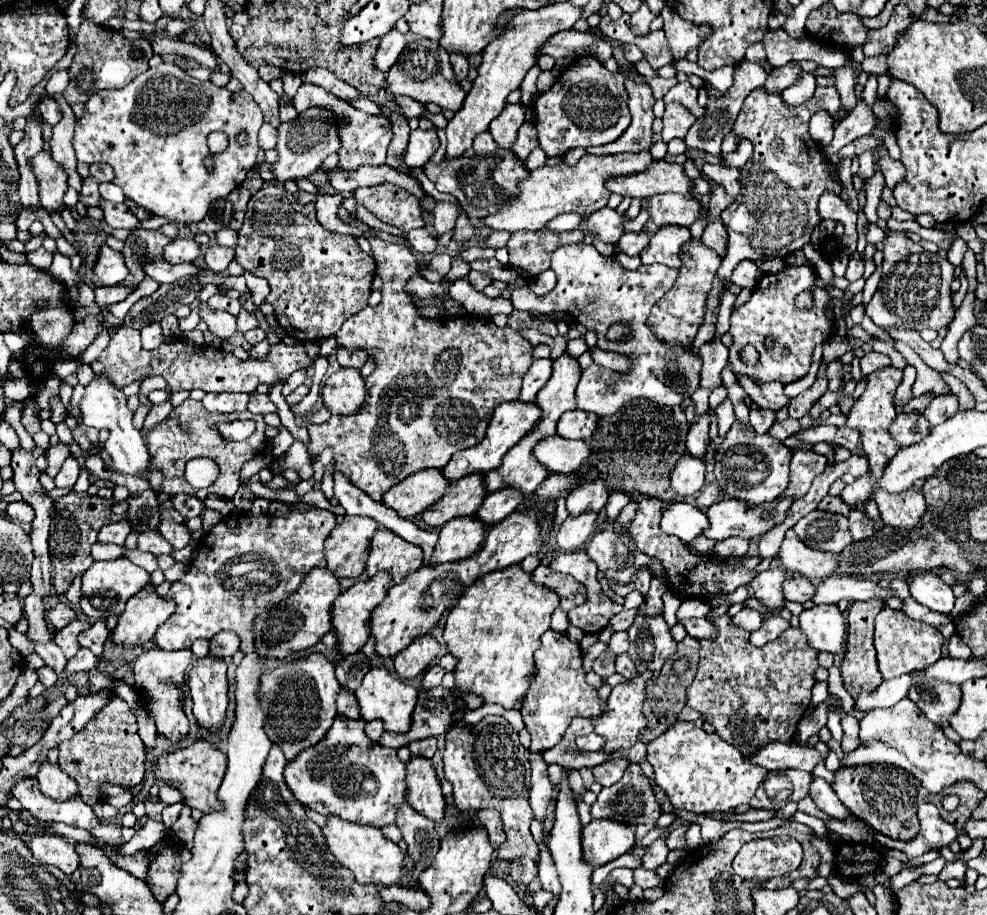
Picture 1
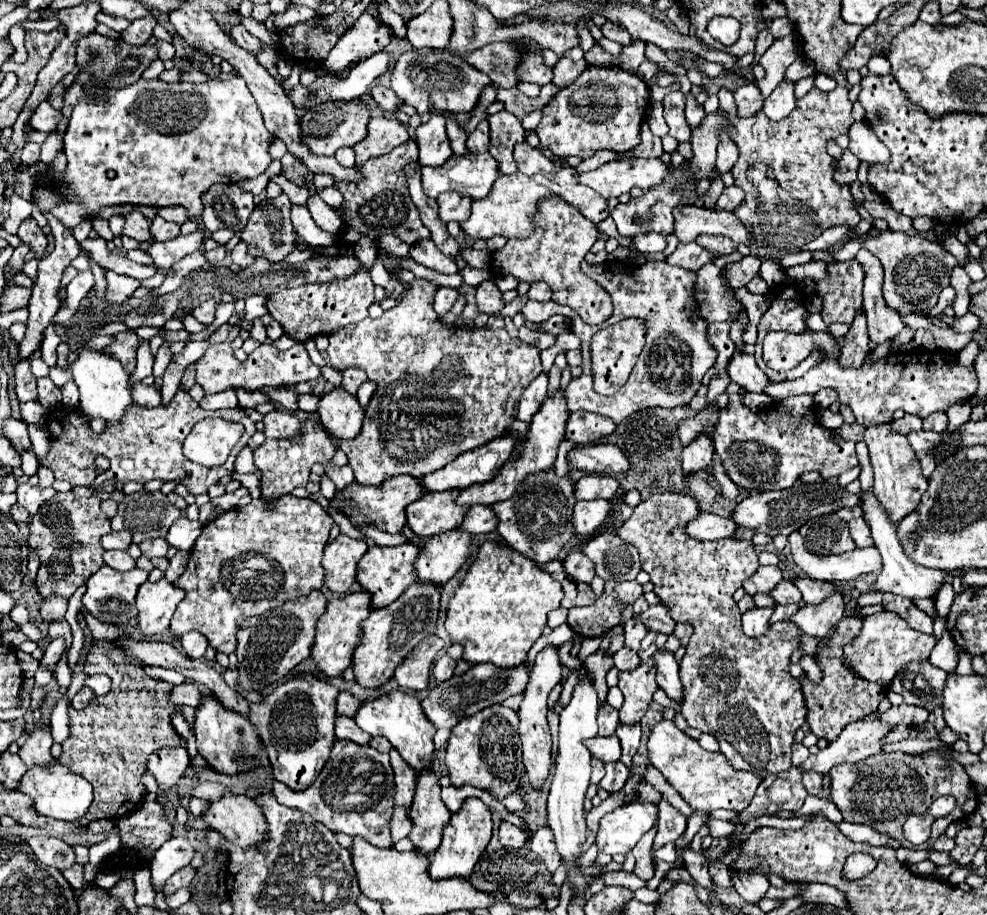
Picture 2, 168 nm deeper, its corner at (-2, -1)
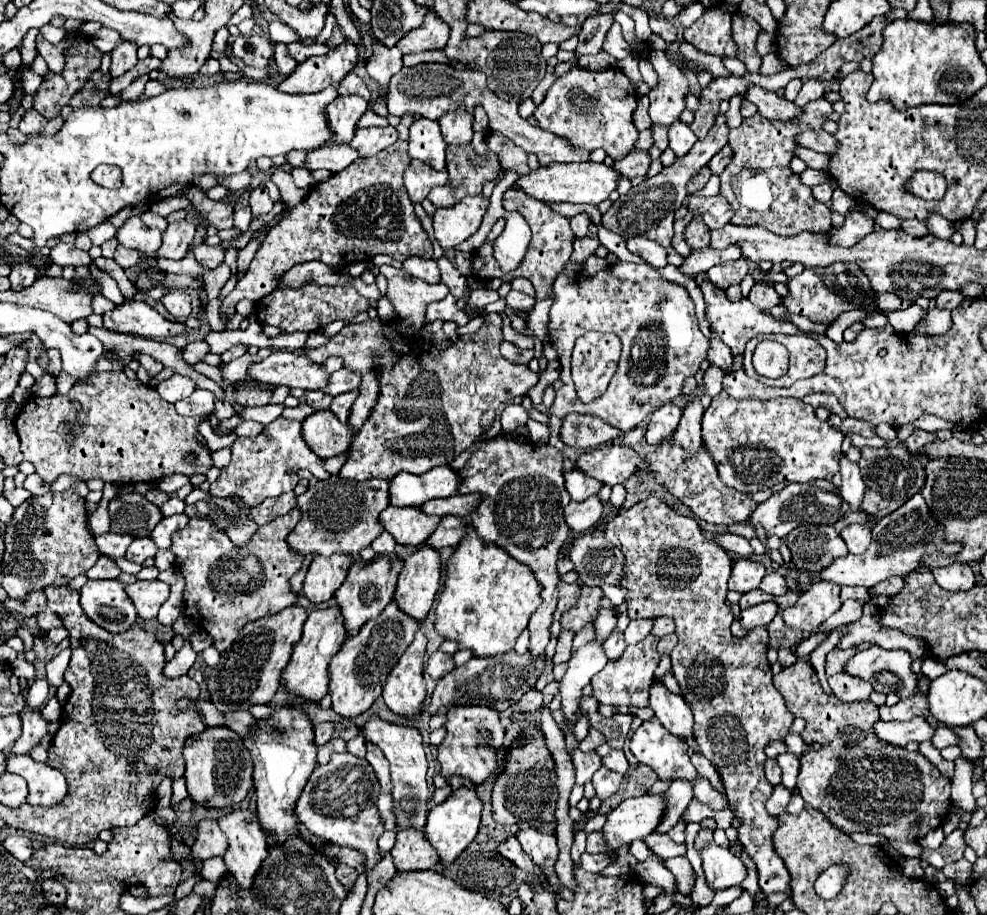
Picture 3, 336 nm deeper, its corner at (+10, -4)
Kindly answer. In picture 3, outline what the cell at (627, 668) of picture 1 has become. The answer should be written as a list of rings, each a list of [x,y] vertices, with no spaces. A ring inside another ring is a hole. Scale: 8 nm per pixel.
[[[614,630],[614,632],[610,634],[610,638],[604,642],[604,652],[606,652],[606,656],[608,656],[610,660],[618,658],[618,656],[624,652],[624,648],[626,648],[624,634],[618,632],[618,630]]]

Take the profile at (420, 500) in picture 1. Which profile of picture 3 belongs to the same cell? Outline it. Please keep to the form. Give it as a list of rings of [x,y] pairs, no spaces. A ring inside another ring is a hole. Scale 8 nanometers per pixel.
[[[330,476],[322,482],[318,480],[314,486],[308,486],[302,496],[298,496],[302,520],[288,534],[288,546],[302,556],[332,556],[336,552],[358,554],[384,532],[378,516],[384,508],[388,508],[388,504],[388,480],[372,478],[364,482],[350,482],[340,476]]]

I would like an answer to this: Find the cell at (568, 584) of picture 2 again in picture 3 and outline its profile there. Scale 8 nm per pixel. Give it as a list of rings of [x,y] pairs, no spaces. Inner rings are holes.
[[[560,581],[558,584],[558,591],[560,594],[558,596],[557,610],[560,610],[560,612],[570,610],[570,608],[576,604],[578,596],[580,596],[580,586],[578,586],[577,583],[568,584]]]

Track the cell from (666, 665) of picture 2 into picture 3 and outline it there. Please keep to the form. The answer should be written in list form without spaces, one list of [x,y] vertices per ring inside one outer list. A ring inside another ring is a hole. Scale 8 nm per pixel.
[[[660,680],[650,686],[650,708],[670,734],[684,740],[692,738],[692,712],[688,704],[682,696],[672,694]]]

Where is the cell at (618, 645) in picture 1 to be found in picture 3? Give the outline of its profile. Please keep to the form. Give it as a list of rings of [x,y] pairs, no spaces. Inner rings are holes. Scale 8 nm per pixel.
[[[632,620],[630,626],[624,630],[626,644],[638,644],[640,640],[644,640],[650,634],[652,626],[654,626],[654,620]]]

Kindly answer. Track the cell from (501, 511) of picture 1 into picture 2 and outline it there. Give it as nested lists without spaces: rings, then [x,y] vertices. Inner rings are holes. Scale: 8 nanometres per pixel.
[[[472,505],[460,529],[470,535],[476,535],[476,533],[490,533],[496,529],[496,525],[498,525],[496,513],[488,505]]]

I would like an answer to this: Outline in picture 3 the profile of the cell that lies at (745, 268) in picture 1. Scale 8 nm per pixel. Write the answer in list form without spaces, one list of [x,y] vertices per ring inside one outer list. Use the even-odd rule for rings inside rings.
[[[744,258],[736,260],[736,262],[728,262],[728,264],[720,264],[720,266],[714,266],[712,270],[708,270],[708,276],[710,280],[720,286],[720,288],[728,288],[732,284],[740,284],[744,280],[744,276],[748,274],[748,264]]]

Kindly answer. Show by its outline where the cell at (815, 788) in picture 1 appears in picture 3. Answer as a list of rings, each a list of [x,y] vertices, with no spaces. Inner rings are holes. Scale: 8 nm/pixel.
[[[784,752],[784,754],[780,754],[780,756],[776,758],[776,762],[778,762],[780,770],[782,770],[782,782],[784,782],[784,786],[786,786],[788,790],[794,790],[794,786],[796,786],[796,776],[798,776],[798,772],[800,772],[800,760],[798,760],[798,756],[794,756],[794,754],[790,754],[790,752]]]

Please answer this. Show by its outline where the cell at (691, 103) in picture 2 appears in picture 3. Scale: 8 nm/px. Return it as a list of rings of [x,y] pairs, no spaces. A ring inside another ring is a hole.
[[[674,122],[672,126],[670,126],[670,148],[672,148],[672,152],[676,154],[676,158],[680,158],[680,156],[686,156],[688,154],[688,150],[694,146],[694,142],[696,142],[696,136],[694,136],[694,132],[690,130],[690,126],[688,124],[682,124],[682,122]]]

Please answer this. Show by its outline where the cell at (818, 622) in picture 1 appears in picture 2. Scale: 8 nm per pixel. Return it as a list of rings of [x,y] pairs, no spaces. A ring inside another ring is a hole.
[[[840,595],[828,597],[820,605],[804,605],[796,615],[790,619],[810,637],[818,639],[820,643],[828,641],[832,631],[836,629],[838,621],[844,617],[846,603]]]

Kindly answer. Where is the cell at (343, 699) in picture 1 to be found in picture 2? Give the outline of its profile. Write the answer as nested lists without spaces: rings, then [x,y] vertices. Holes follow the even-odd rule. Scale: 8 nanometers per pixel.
[[[338,717],[336,719],[336,739],[350,739],[354,743],[366,745],[370,741],[368,733],[364,733],[354,719],[350,717]]]

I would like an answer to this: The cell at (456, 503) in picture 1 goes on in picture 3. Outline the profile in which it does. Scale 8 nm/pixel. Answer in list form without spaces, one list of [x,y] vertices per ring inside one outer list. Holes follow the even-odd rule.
[[[388,506],[380,514],[380,522],[388,534],[402,546],[420,546],[436,530],[438,516],[428,516],[420,508]]]

